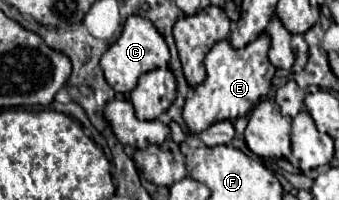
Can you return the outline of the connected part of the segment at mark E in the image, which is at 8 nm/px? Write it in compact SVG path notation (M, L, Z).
M265 33L243 49L233 49L227 39L211 47L211 51L205 57L207 79L193 89L193 97L187 97L183 105L183 121L187 123L189 133L199 135L213 123L225 119L235 121L237 117L249 115L249 111L259 103L259 99L267 95L271 89L275 67L269 63L267 51L269 51L269 37Z

